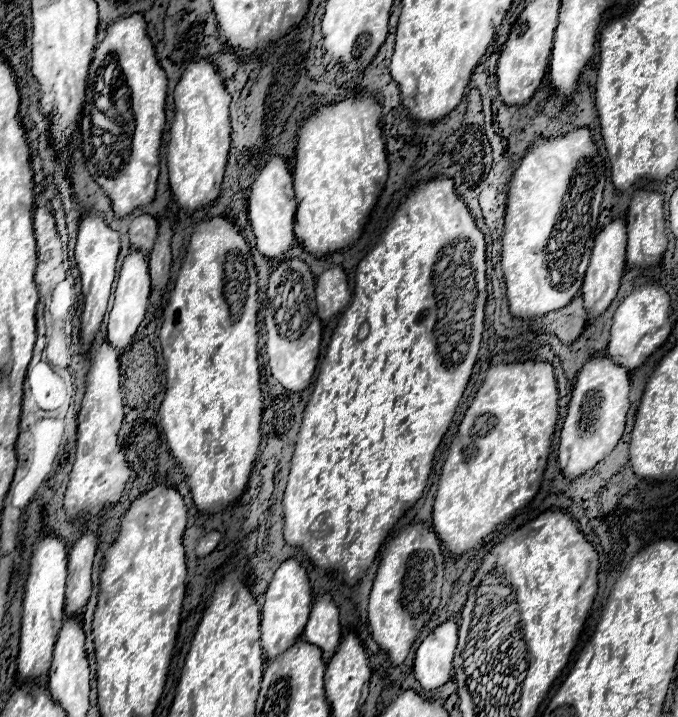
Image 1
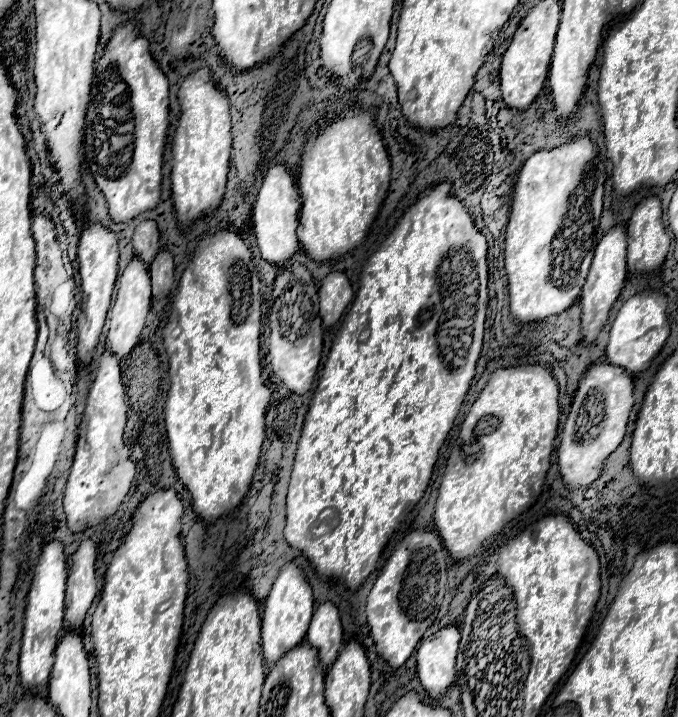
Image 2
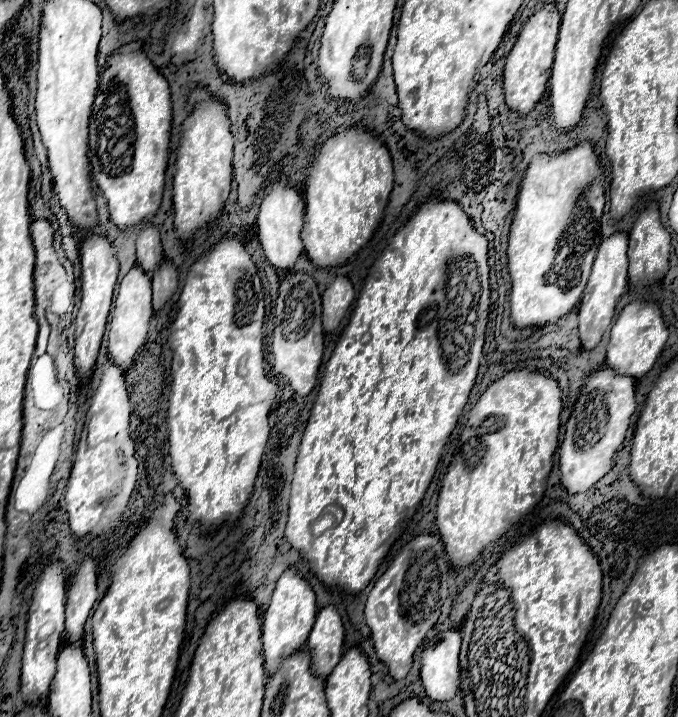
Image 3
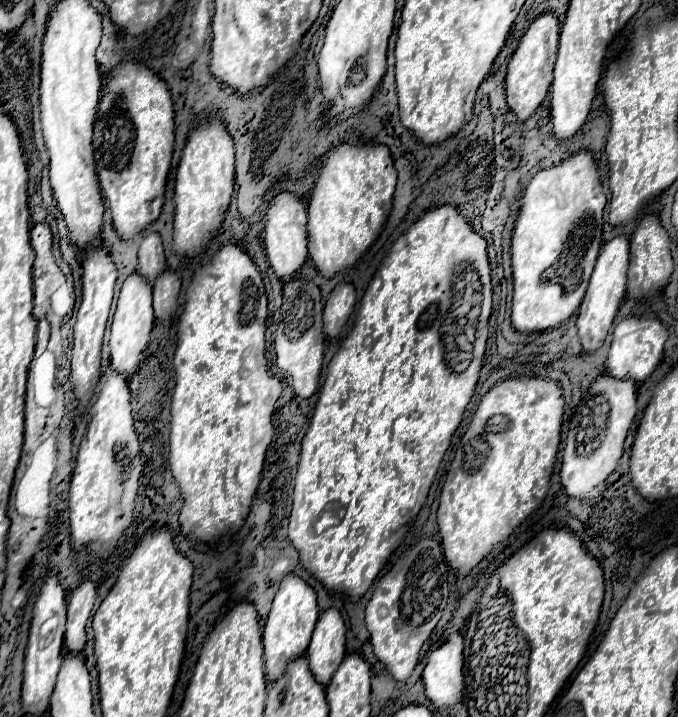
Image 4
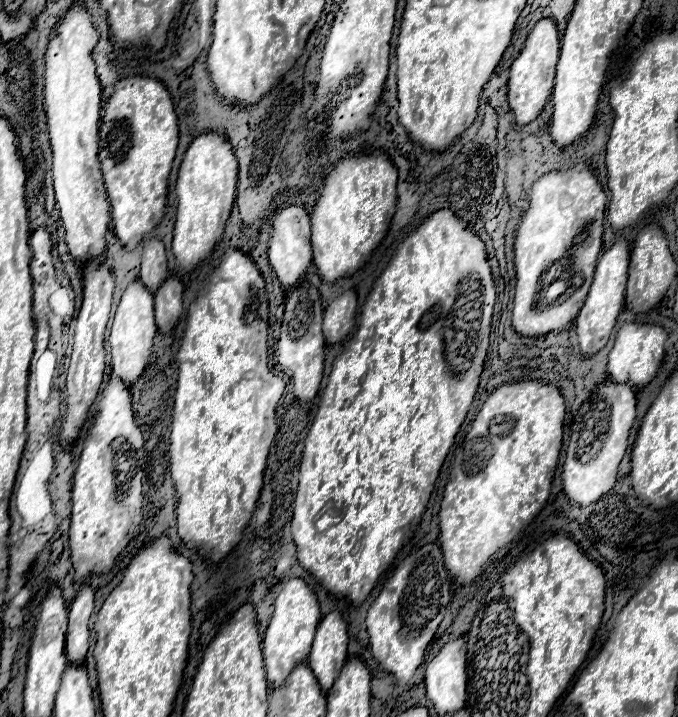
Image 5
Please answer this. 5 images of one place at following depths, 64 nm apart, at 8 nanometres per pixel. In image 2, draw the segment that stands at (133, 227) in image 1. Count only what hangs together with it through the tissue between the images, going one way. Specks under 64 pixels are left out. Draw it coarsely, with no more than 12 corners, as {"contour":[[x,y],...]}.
{"contour":[[154,220],[134,228],[136,256],[150,266],[160,248],[160,232]]}

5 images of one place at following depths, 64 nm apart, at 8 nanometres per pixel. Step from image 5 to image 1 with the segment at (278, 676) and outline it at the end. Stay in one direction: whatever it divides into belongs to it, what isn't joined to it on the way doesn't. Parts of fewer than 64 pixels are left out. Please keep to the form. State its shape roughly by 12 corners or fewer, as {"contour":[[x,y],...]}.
{"contour":[[294,558],[264,592],[262,648],[276,658],[302,636],[312,606]]}

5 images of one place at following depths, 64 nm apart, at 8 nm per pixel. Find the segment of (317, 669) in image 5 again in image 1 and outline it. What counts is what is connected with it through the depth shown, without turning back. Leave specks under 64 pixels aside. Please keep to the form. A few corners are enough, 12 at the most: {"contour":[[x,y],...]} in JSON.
{"contour":[[328,592],[314,598],[302,638],[328,662],[340,642],[338,608]]}

